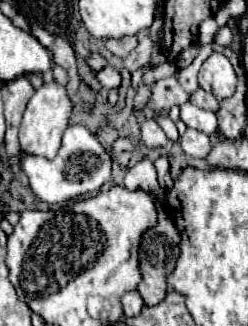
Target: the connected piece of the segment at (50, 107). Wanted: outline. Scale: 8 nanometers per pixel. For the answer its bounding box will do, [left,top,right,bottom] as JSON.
[18,81,72,159]

